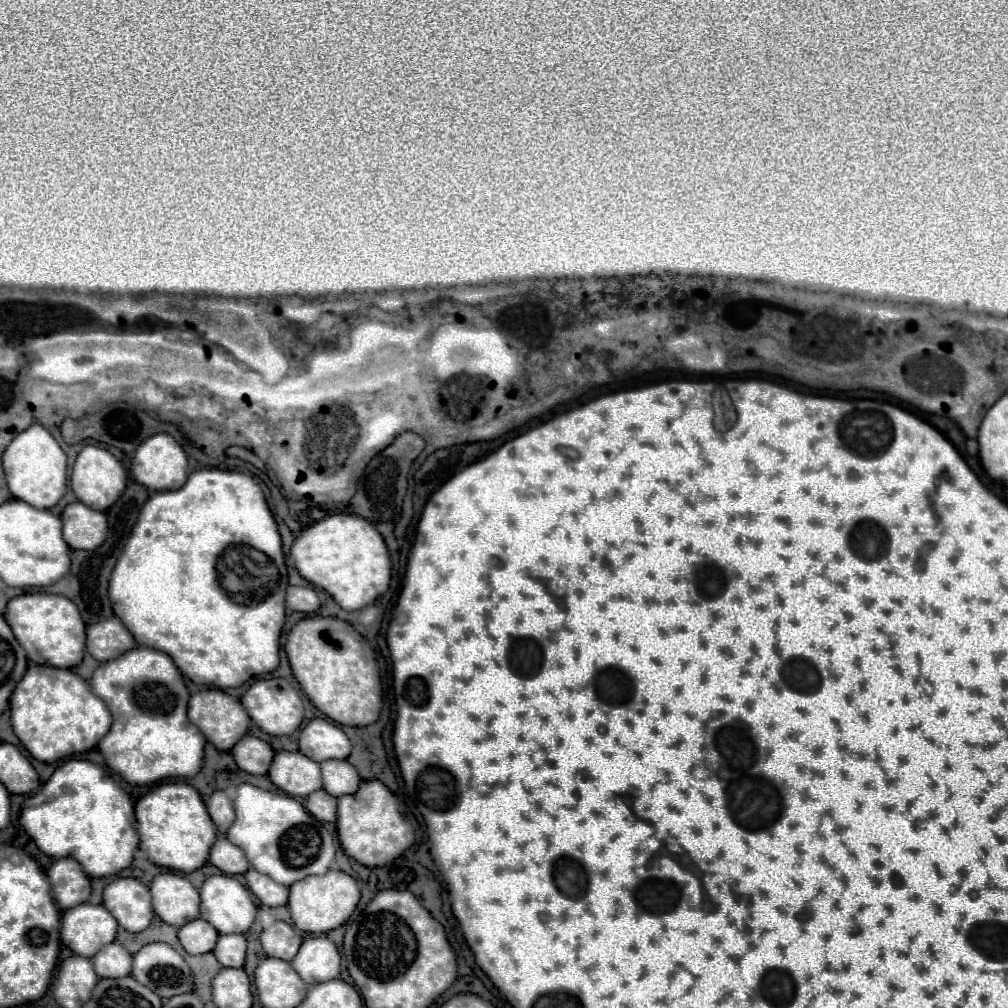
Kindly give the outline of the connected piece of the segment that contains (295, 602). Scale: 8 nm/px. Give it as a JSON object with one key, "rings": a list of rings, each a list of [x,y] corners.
{"rings":[[[288,586],[286,594],[286,608],[296,610],[296,612],[316,612],[320,608],[320,600],[314,588],[308,586]]]}

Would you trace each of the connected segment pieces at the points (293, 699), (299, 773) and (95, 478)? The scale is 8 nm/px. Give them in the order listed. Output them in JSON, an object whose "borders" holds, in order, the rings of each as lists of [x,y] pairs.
{"borders":[[[[262,678],[262,680],[256,680],[248,688],[248,692],[240,698],[240,702],[248,710],[252,722],[260,730],[270,734],[270,736],[284,736],[284,734],[296,732],[298,726],[302,724],[302,718],[304,718],[302,698],[294,690],[294,686],[288,680],[284,680],[284,678]]],[[[278,752],[268,770],[268,778],[292,798],[306,798],[322,788],[320,764],[302,752]]],[[[84,446],[82,452],[78,454],[76,462],[74,462],[74,470],[72,470],[70,482],[72,482],[72,490],[74,490],[76,498],[82,504],[104,512],[124,492],[124,488],[126,488],[126,472],[124,472],[122,464],[116,460],[116,456],[110,454],[108,450],[98,448],[98,446]]]]}

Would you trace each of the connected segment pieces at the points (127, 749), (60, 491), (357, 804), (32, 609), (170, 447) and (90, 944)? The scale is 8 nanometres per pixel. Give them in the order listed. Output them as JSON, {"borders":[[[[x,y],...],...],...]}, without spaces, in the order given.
{"borders":[[[[144,646],[128,650],[124,652],[124,656],[100,664],[92,676],[90,686],[92,692],[106,702],[114,718],[110,732],[98,744],[98,750],[104,756],[104,762],[110,770],[120,774],[126,782],[138,786],[152,784],[162,778],[192,778],[200,772],[206,740],[198,732],[198,728],[190,724],[186,716],[186,704],[190,694],[180,670],[168,654]]],[[[32,424],[8,444],[2,464],[12,496],[34,508],[52,508],[66,492],[66,454],[40,424]]],[[[366,780],[352,796],[338,798],[336,828],[344,852],[370,868],[392,864],[414,842],[412,824],[404,820],[396,796],[380,780]]],[[[44,592],[16,596],[8,602],[4,618],[8,620],[16,640],[20,640],[20,646],[26,650],[28,660],[56,668],[74,668],[82,662],[86,640],[84,622],[76,604],[72,604],[66,596]]],[[[154,434],[136,448],[130,474],[148,490],[176,490],[188,478],[188,458],[170,434]]],[[[78,904],[62,912],[62,942],[78,956],[92,958],[102,946],[114,942],[118,930],[116,918],[102,904]]]]}

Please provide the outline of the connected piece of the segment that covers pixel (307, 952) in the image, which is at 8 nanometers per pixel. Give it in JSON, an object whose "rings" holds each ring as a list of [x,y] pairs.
{"rings":[[[326,936],[304,938],[300,952],[292,960],[292,966],[306,984],[318,984],[338,978],[340,954],[334,942]]]}

